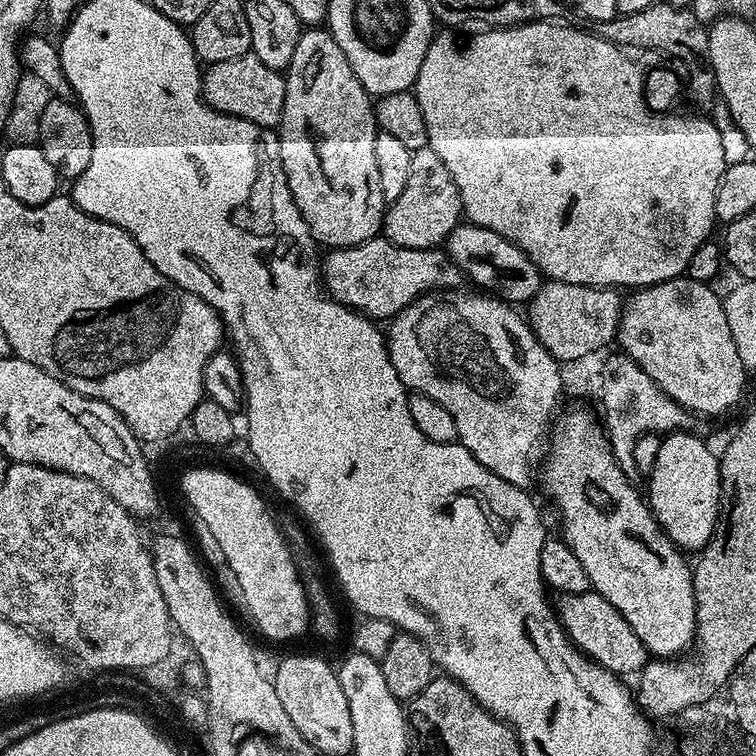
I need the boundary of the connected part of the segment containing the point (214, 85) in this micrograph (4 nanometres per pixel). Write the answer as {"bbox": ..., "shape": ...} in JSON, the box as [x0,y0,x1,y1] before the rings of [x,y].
{"bbox":[202,54,286,129],"shape":[[[251,54],[230,58],[230,62],[218,62],[207,65],[202,72],[202,95],[204,103],[210,105],[215,112],[225,112],[227,116],[237,116],[246,122],[254,122],[260,128],[275,129],[282,118],[282,106],[286,102],[286,86],[284,76],[277,69],[258,62]]]}

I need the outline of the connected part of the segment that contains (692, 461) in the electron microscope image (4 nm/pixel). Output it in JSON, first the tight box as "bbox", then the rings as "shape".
{"bbox":[646,430,720,554],"shape":[[[688,430],[669,432],[661,439],[658,462],[654,462],[654,470],[647,477],[646,499],[648,507],[652,509],[652,517],[658,521],[672,543],[685,553],[696,554],[712,539],[720,519],[720,461],[717,453],[708,449],[706,441],[699,440],[690,433]]]}

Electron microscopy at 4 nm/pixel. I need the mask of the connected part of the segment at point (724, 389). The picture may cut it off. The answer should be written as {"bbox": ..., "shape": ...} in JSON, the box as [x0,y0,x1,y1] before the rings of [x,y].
{"bbox":[618,278,746,416],"shape":[[[677,278],[661,284],[649,284],[631,293],[632,301],[623,305],[618,333],[618,348],[625,356],[634,358],[654,382],[674,402],[678,402],[689,413],[700,416],[720,416],[728,412],[744,396],[746,369],[738,358],[729,323],[726,322],[724,301],[715,290],[702,280]]]}

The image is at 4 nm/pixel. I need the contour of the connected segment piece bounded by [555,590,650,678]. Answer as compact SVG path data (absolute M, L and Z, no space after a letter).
M589 590L573 596L561 595L559 600L555 610L564 633L570 637L572 645L589 656L594 663L602 665L621 678L635 677L650 663L650 653L646 650L642 638L638 638L638 634L630 630L630 622L626 622L626 618L622 618L622 614L618 614L618 610L610 606L606 598Z

